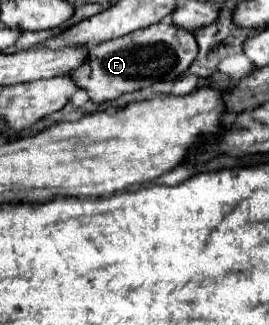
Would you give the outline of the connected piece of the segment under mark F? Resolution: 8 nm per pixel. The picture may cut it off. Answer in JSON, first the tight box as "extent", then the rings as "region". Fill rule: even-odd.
{"extent":[71,21,197,103],"region":[[[161,21],[147,29],[137,29],[119,39],[89,47],[89,53],[79,69],[71,71],[77,87],[85,89],[93,103],[113,101],[125,93],[133,93],[155,85],[157,81],[171,81],[183,75],[197,55],[195,37],[189,31],[179,31],[173,23]]]}

